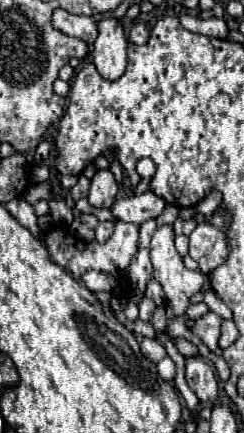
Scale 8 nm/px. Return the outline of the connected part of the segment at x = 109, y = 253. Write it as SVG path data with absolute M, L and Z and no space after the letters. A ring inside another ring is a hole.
M126 222L116 224L114 234L104 244L100 244L96 240L82 242L82 240L74 238L68 230L54 226L54 228L50 228L50 230L44 232L44 244L46 244L48 252L50 252L50 260L56 262L58 266L62 266L66 272L70 272L76 280L80 280L82 274L88 272L88 270L98 270L98 272L104 272L104 274L112 276L118 282L118 286L120 286L122 292L128 290L126 268L128 268L130 260L134 258L134 254L138 250L138 226L136 224L126 224Z

